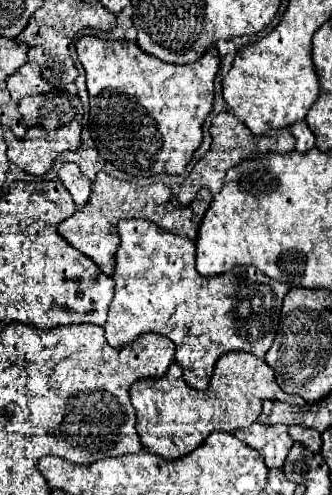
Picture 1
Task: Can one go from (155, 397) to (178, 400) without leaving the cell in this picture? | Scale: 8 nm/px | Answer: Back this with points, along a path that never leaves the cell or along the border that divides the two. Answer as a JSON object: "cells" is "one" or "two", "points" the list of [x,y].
{"cells":"one","points":[[157,397],[160,406]]}

